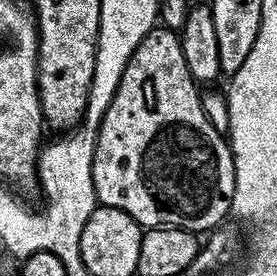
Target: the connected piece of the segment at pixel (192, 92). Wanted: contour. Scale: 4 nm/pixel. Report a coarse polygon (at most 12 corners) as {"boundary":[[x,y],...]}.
{"boundary":[[181,36],[142,40],[92,180],[144,229],[229,218],[229,140]]}

